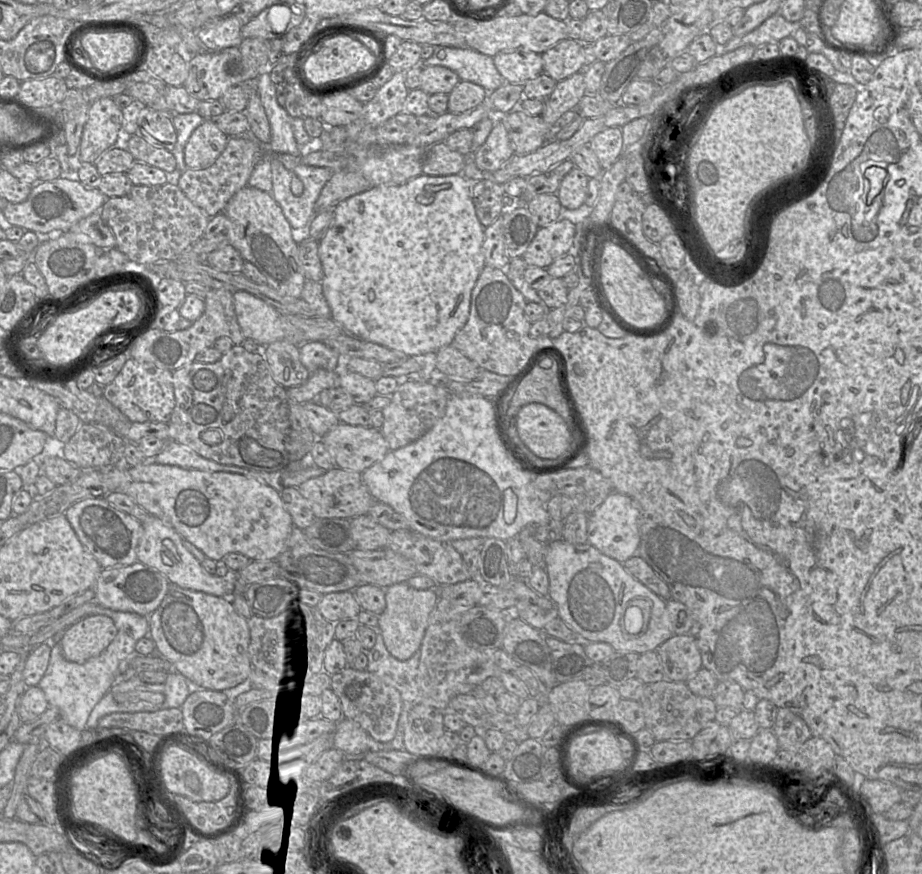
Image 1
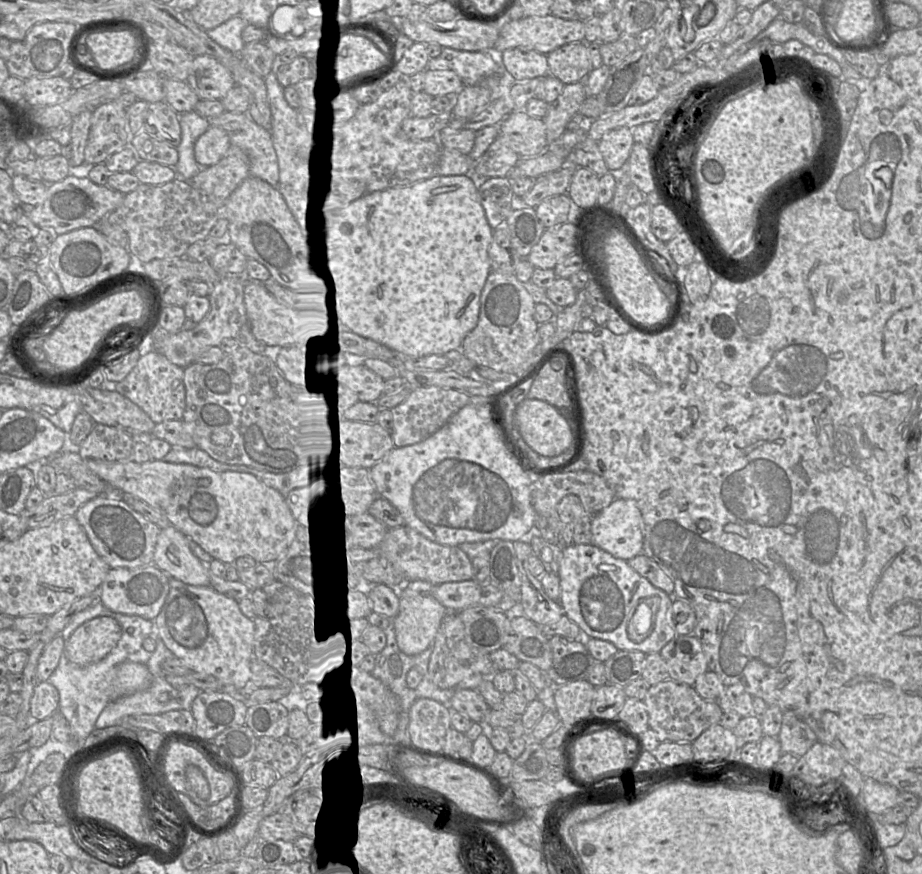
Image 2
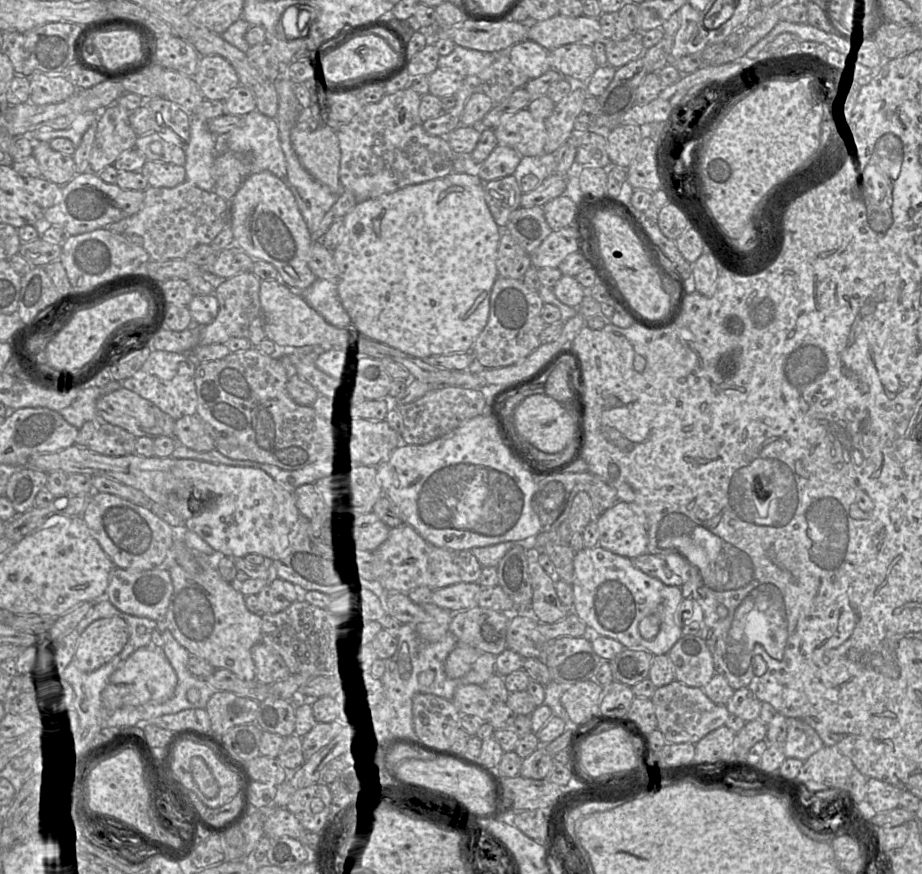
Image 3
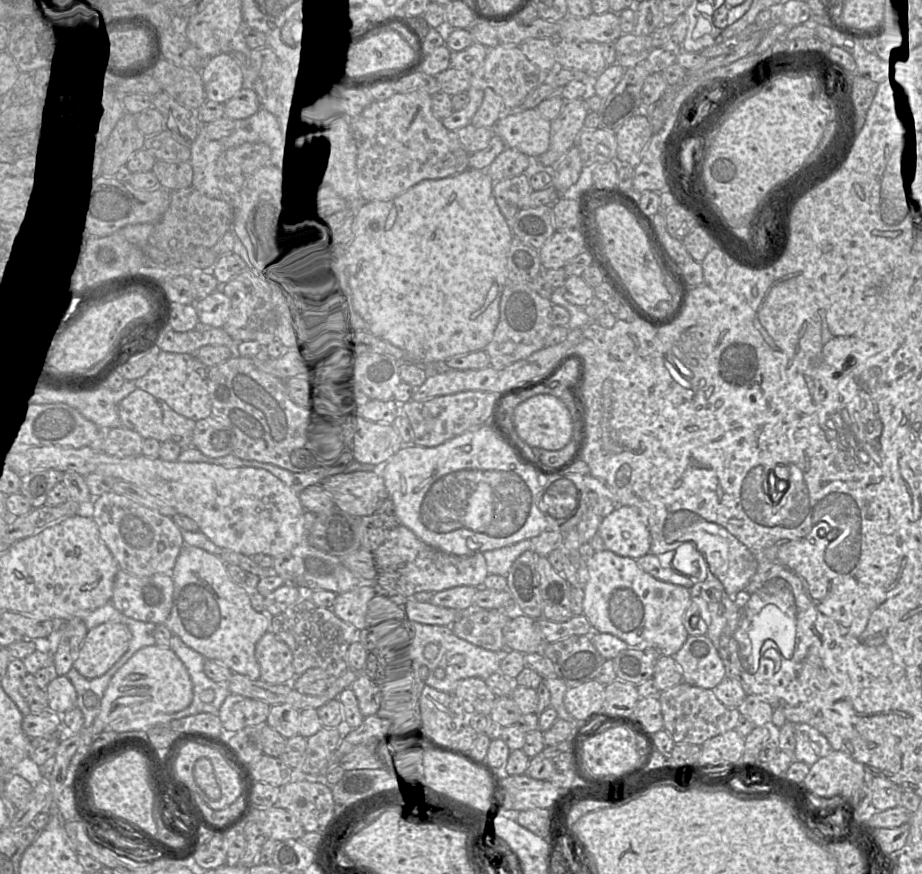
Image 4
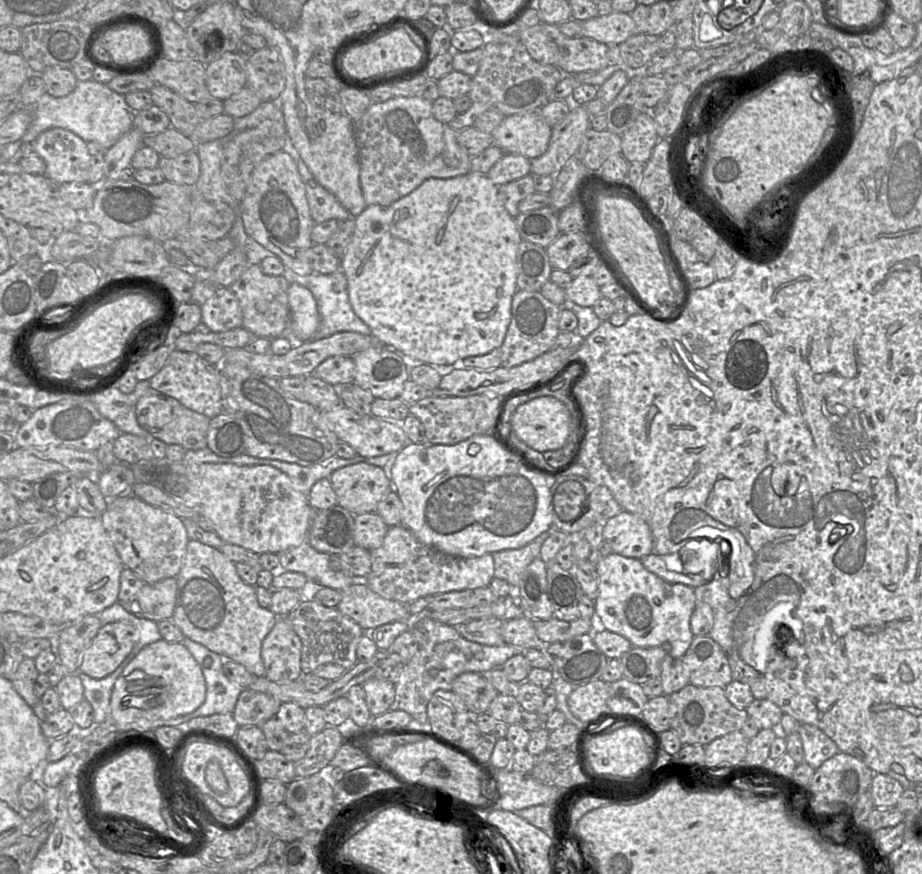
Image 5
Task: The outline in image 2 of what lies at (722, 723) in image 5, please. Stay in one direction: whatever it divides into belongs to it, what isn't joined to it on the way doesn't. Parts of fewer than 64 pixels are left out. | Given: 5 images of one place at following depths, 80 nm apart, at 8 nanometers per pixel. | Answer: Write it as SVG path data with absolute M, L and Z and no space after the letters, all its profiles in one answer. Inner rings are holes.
M672 679L652 685L643 701L649 717L649 728L657 733L660 742L692 743L705 730L719 724L724 713L717 701L707 701L699 696L693 686Z

